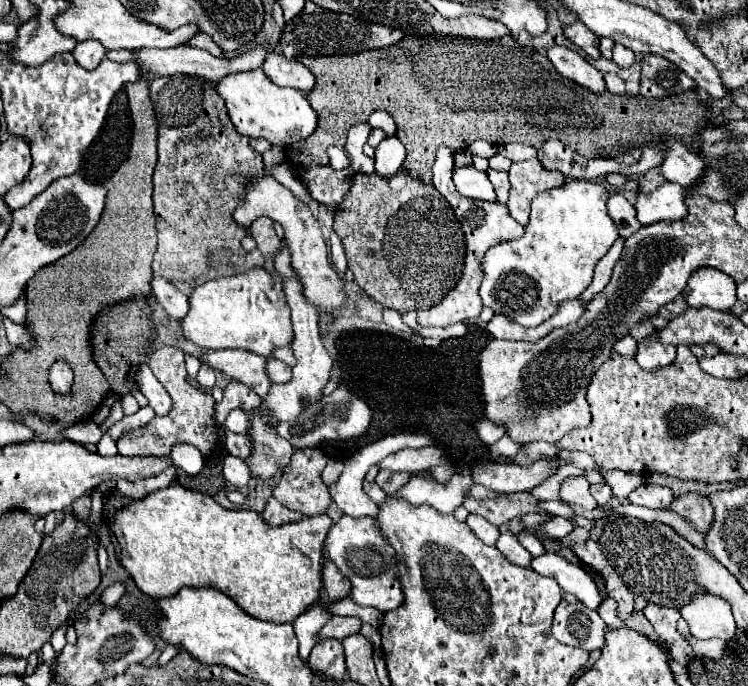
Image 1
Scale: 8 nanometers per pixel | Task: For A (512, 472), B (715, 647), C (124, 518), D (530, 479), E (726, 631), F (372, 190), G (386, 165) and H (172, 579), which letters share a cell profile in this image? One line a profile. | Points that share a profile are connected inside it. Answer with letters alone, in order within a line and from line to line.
A D
B
C H
E
F
G

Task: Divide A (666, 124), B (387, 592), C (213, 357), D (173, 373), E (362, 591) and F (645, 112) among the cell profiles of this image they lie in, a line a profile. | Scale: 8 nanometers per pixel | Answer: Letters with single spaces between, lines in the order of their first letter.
A F
B E
C
D

